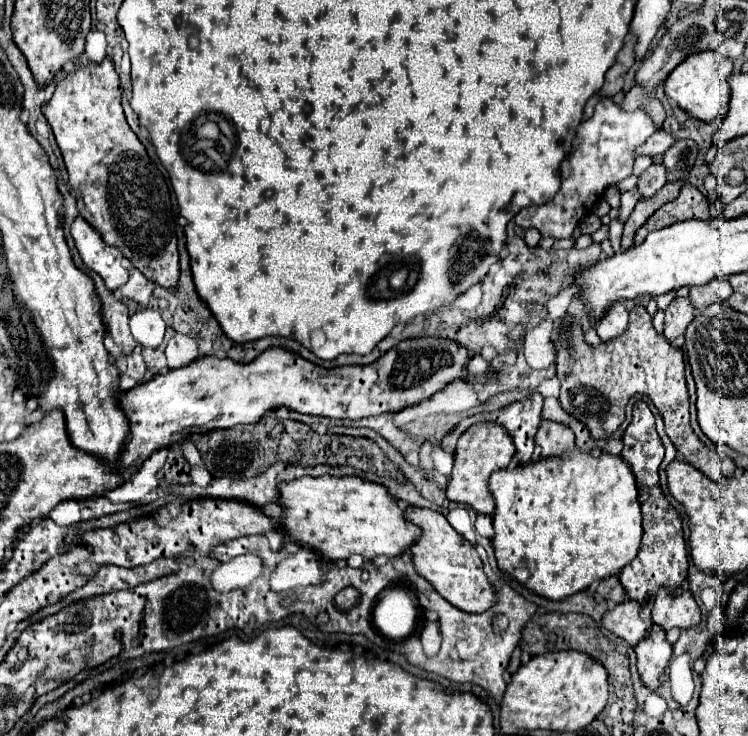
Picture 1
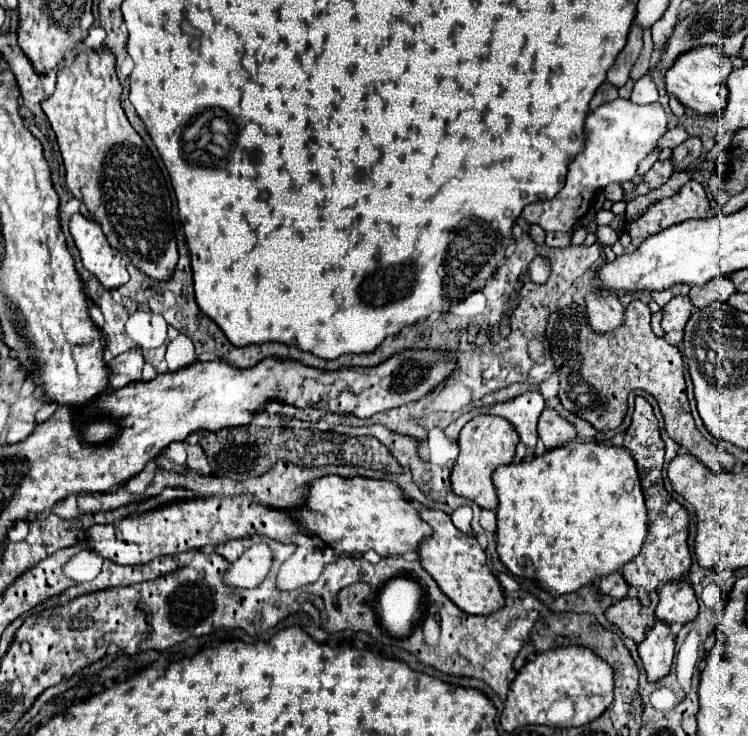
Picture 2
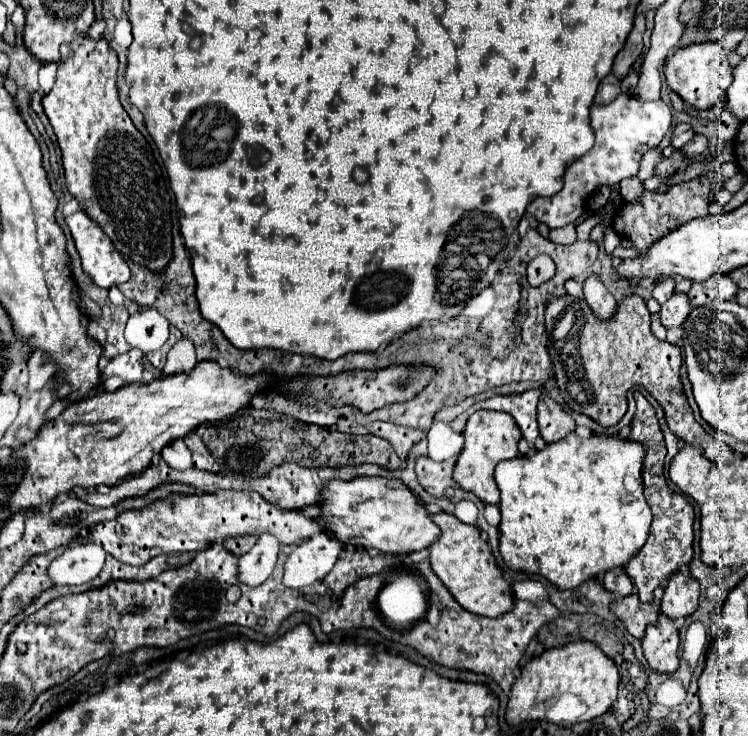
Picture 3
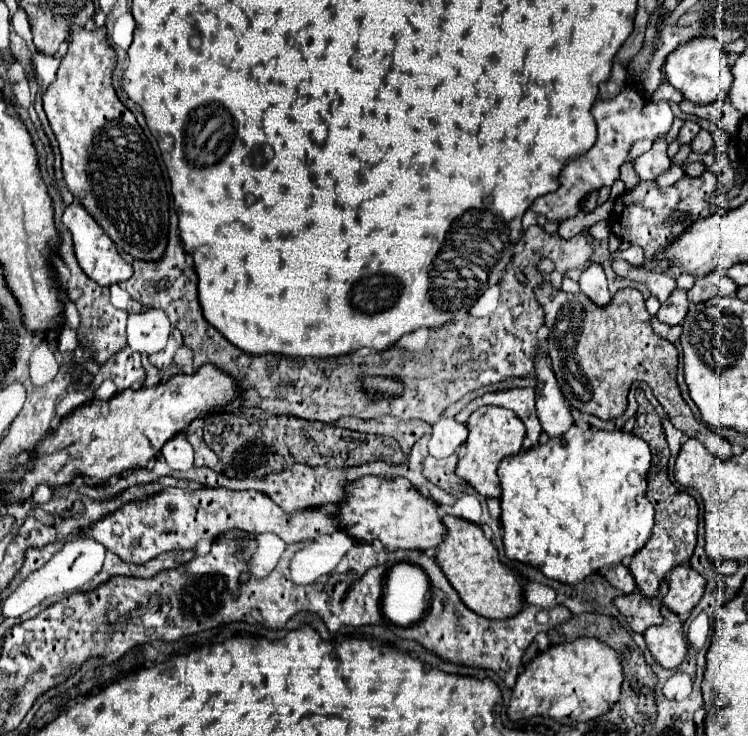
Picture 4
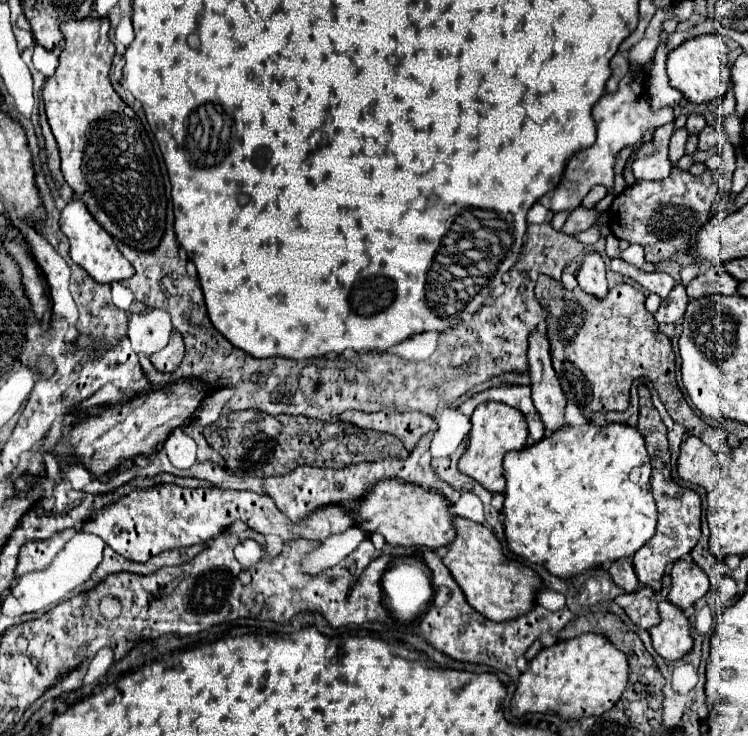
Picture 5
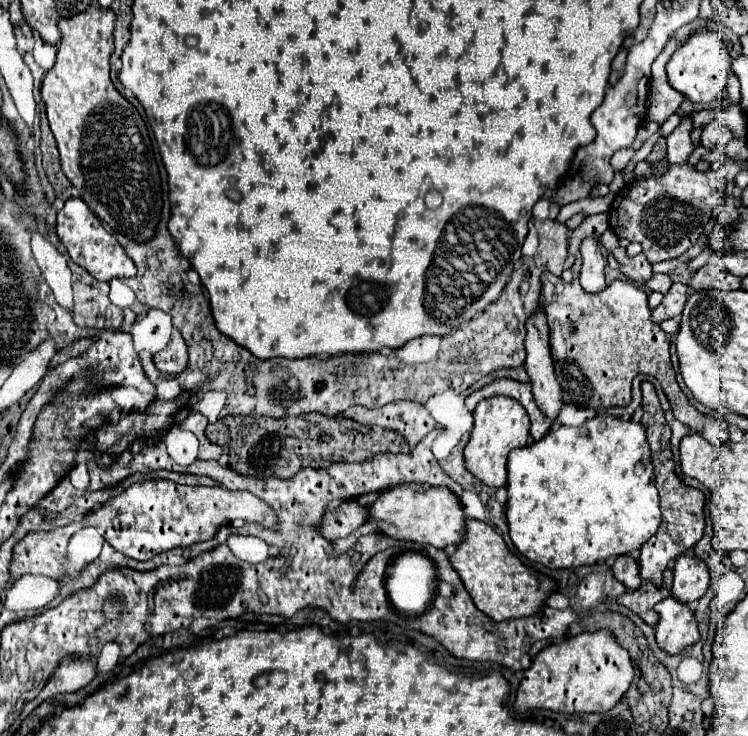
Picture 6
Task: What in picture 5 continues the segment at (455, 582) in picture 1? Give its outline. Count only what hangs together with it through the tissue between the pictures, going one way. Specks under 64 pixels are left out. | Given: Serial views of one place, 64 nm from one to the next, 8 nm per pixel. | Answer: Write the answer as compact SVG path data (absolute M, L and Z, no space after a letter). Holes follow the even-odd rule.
M456 518L456 540L450 544L450 552L442 558L464 590L468 604L494 622L504 622L528 614L536 606L536 596L544 588L542 578L528 566L504 556L502 544L496 534L478 522L468 518Z

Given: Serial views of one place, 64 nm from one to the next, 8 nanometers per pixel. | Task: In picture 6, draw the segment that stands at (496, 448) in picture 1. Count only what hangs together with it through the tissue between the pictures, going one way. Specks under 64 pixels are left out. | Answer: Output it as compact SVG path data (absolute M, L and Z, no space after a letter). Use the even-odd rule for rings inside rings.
M490 396L480 400L474 410L474 430L470 432L470 440L464 448L466 468L486 486L504 486L508 452L526 446L528 434L528 412L522 408L522 404L518 404L518 400L512 400L510 396Z

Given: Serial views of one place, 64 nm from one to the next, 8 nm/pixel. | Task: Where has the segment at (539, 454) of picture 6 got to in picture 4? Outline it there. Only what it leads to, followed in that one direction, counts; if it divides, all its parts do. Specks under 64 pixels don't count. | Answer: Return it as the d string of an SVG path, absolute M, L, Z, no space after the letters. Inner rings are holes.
M572 426L566 434L550 438L544 444L538 444L530 450L524 450L524 452L518 452L514 456L504 458L498 466L498 476L500 476L500 484L502 484L500 522L502 522L502 532L504 532L506 556L512 560L532 564L532 566L540 568L548 578L554 578L554 580L564 582L564 584L578 584L588 574L598 572L604 566L610 566L610 564L616 564L616 562L622 562L622 560L634 556L648 542L648 538L652 536L652 526L654 526L654 506L646 498L648 470L650 470L650 450L648 450L648 444L640 436L636 436L632 432L624 432L624 430L594 430L594 428L582 430L578 426Z

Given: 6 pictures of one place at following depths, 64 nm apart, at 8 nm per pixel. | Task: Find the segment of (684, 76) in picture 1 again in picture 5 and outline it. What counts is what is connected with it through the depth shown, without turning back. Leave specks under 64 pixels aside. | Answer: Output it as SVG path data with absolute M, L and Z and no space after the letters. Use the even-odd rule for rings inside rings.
M702 34L686 40L676 50L668 54L668 78L670 86L680 90L686 100L694 104L712 102L728 90L730 84L730 64L728 64L728 48L718 34Z

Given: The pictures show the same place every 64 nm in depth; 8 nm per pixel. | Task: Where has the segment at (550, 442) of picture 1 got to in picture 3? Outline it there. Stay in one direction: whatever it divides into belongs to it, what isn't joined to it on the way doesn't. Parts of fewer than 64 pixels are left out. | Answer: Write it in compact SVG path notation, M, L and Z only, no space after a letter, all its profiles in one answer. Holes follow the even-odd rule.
M542 388L542 396L538 402L538 426L540 436L550 444L554 440L562 440L568 432L576 428L572 416L564 412L564 408Z

